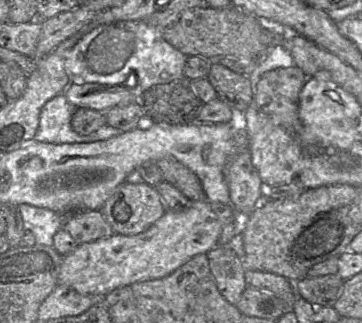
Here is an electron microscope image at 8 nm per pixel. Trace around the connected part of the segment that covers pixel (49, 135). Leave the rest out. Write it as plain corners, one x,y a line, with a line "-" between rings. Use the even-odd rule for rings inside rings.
59,94
48,100
39,115
39,124
34,141
52,144
93,143
118,136
120,130
108,125
90,135
80,135
71,126
71,118
76,107

